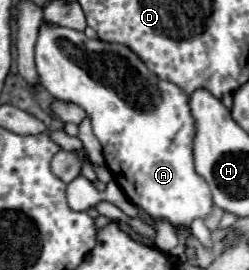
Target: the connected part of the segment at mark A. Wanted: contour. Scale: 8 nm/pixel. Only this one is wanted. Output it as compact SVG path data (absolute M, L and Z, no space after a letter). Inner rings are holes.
M41 26L39 30L39 40L37 40L37 46L35 46L35 64L37 64L37 72L39 72L39 78L41 78L41 86L53 94L57 100L61 102L69 102L69 104L77 104L81 106L87 116L91 118L91 126L93 126L93 134L97 136L97 140L101 142L103 146L103 156L105 156L105 164L109 168L109 172L113 174L113 178L117 180L117 184L121 186L121 190L125 192L125 196L141 210L145 210L155 222L159 220L167 220L171 226L191 226L193 220L197 218L207 218L213 210L213 198L211 198L211 190L207 186L207 182L195 172L195 164L193 164L193 140L195 140L195 120L191 116L191 110L189 110L189 98L187 94L175 86L173 82L165 82L165 80L159 80L147 66L145 62L125 44L115 44L115 42L103 42L99 38L91 40L87 38L83 32L77 32L77 30L71 30L71 28L59 28L59 26ZM149 76L155 76L155 86L151 88L149 84Z

